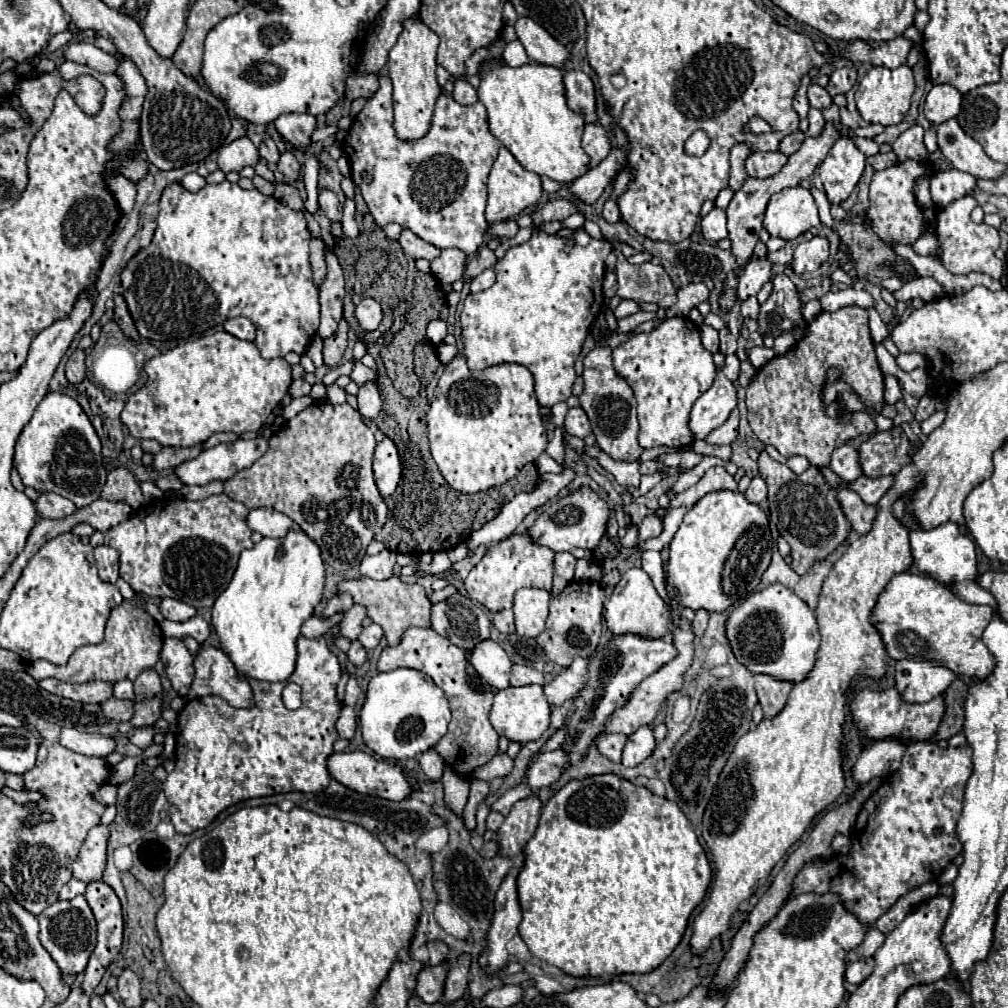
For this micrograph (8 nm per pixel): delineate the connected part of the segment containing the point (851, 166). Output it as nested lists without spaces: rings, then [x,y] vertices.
[[[840,137],[826,159],[818,167],[818,175],[824,183],[830,205],[840,205],[850,197],[858,179],[862,177],[866,157],[858,151],[850,137]]]

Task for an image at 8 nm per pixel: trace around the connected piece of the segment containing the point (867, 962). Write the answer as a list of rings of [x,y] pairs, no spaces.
[[[860,959],[860,961],[848,963],[846,981],[854,983],[854,985],[860,985],[872,971],[874,971],[874,959]]]

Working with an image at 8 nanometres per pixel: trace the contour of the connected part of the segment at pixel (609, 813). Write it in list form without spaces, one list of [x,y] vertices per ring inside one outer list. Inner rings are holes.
[[[606,773],[606,775],[594,775],[586,779],[572,779],[562,789],[558,789],[550,801],[542,807],[538,829],[534,837],[524,847],[524,869],[518,875],[518,899],[522,907],[522,923],[518,927],[520,937],[528,945],[532,957],[554,965],[562,969],[568,975],[574,977],[600,977],[600,975],[622,975],[622,973],[650,973],[656,967],[662,965],[666,957],[678,947],[678,943],[684,937],[684,931],[688,927],[688,919],[692,911],[702,903],[706,897],[708,885],[712,881],[712,867],[708,863],[706,851],[696,839],[696,833],[686,819],[686,815],[680,811],[676,803],[670,803],[666,797],[658,797],[652,791],[648,791],[642,785],[632,785],[630,781]]]

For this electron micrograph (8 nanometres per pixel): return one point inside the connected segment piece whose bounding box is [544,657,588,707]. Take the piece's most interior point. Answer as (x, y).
(566, 686)

